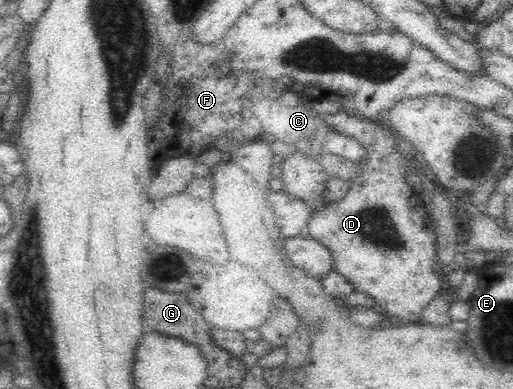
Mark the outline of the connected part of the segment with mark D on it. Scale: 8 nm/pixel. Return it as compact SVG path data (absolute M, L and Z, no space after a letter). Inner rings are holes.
M344 112L331 120L338 129L362 145L366 158L354 161L357 176L348 180L349 193L344 199L326 203L322 208L313 210L305 235L328 248L337 273L354 286L355 304L363 300L380 310L390 322L420 322L424 308L445 285L439 265L445 260L447 241L444 231L431 226L426 196L414 185L415 180L424 175L423 166L384 123Z

